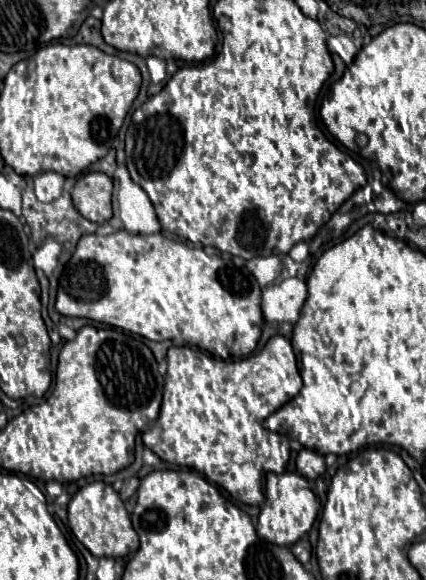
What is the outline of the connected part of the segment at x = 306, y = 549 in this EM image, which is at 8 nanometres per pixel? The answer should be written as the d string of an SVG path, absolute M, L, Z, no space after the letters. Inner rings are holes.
M302 538L302 540L298 540L292 548L290 548L292 552L294 552L294 556L302 562L302 564L306 564L306 562L310 562L310 554L312 554L312 548L310 548L310 542L308 542L308 538Z

